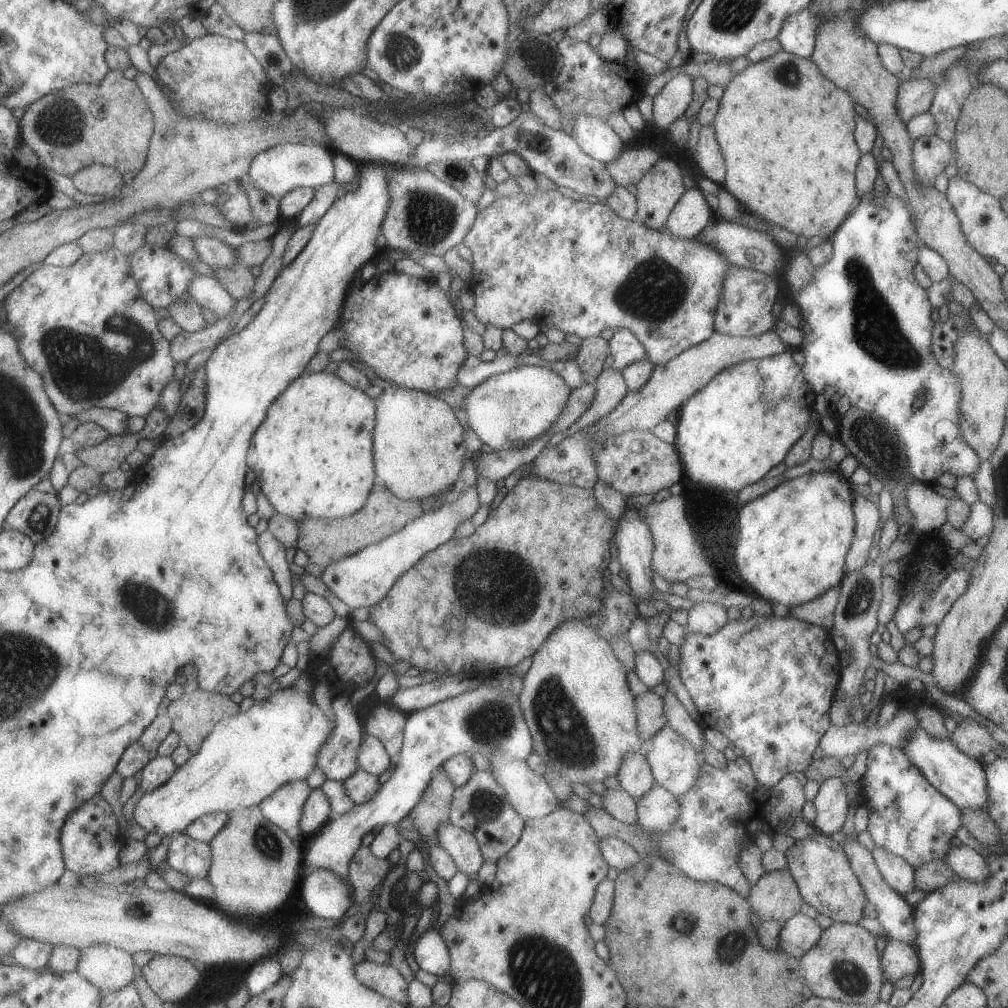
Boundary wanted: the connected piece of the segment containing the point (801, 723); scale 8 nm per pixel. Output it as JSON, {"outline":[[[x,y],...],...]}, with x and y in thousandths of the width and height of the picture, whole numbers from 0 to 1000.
{"outline":[[[767,608],[763,611],[749,611],[748,609],[744,612],[733,611],[731,614],[722,615],[711,627],[707,627],[703,631],[697,631],[693,627],[684,627],[679,622],[676,622],[675,625],[682,627],[682,629],[680,629],[678,639],[672,641],[674,657],[671,662],[675,675],[692,705],[694,714],[701,721],[708,722],[715,726],[715,728],[718,728],[724,740],[731,740],[735,744],[736,751],[745,761],[749,774],[751,774],[755,782],[765,782],[765,780],[771,778],[781,767],[798,767],[801,764],[801,760],[806,756],[805,748],[811,742],[812,733],[822,722],[823,714],[820,705],[827,693],[827,687],[831,683],[832,665],[834,665],[834,661],[832,660],[832,647],[827,644],[822,626],[814,623],[814,621],[809,621],[809,619],[791,615],[791,613],[787,613],[783,609],[781,611],[771,611]]]}

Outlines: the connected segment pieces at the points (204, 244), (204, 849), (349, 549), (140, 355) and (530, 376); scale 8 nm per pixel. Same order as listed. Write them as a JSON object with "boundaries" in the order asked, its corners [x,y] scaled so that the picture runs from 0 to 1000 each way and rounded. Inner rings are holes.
{"boundaries":[[[[197,234],[197,236],[189,236],[189,240],[191,240],[191,246],[193,246],[197,257],[212,268],[229,266],[237,259],[235,254],[231,252],[229,244],[212,235]]],[[[185,825],[174,826],[167,836],[168,859],[191,872],[206,871],[212,851],[207,836],[191,833]]],[[[374,478],[368,488],[366,500],[348,513],[330,516],[313,514],[300,517],[295,544],[302,546],[312,560],[318,563],[325,563],[330,558],[351,551],[367,540],[376,539],[389,530],[399,527],[420,511],[420,500],[417,496],[400,496],[392,492],[381,479]]],[[[114,245],[106,250],[84,251],[70,264],[42,262],[5,296],[6,321],[17,333],[29,363],[43,371],[50,396],[63,415],[94,404],[144,414],[158,403],[162,387],[174,377],[176,359],[171,353],[171,339],[162,333],[154,306],[142,296],[138,280],[130,272],[127,252]]],[[[533,362],[517,363],[508,365],[505,369],[489,371],[475,383],[465,386],[465,391],[461,393],[459,404],[462,410],[462,419],[465,424],[475,433],[478,438],[481,438],[487,445],[511,446],[519,444],[521,440],[541,433],[555,417],[559,407],[563,405],[563,399],[568,389],[559,373],[551,371],[545,365],[539,365]]]]}

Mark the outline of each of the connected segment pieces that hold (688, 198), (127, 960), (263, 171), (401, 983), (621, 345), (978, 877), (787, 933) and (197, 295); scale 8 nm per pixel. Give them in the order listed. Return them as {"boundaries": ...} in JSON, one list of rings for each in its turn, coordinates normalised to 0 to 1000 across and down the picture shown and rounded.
{"boundaries":[[[[690,185],[674,195],[659,224],[667,235],[688,236],[706,218],[707,210]]],[[[92,937],[79,941],[81,948],[78,953],[77,963],[99,980],[102,986],[116,984],[128,978],[134,972],[134,952],[129,944],[108,937]]],[[[281,141],[256,153],[249,161],[247,173],[254,187],[259,187],[277,199],[283,192],[297,186],[316,187],[332,180],[332,150],[322,144],[306,142]]],[[[361,950],[359,954],[353,957],[354,970],[360,974],[364,980],[377,984],[384,990],[393,992],[402,997],[407,994],[406,974],[398,966],[397,962],[390,958],[374,956]]],[[[620,325],[610,327],[606,335],[602,337],[602,341],[604,351],[608,354],[605,364],[612,369],[616,369],[616,365],[620,365],[626,359],[641,355],[640,347],[634,337]]],[[[959,838],[942,839],[934,853],[955,873],[975,875],[977,871],[981,871],[981,861],[977,853]]],[[[788,907],[775,916],[772,925],[772,941],[792,951],[813,933],[815,922],[808,911]]],[[[195,272],[195,276],[189,280],[190,297],[201,306],[209,307],[216,313],[216,317],[225,315],[233,306],[234,296],[209,273]]]]}

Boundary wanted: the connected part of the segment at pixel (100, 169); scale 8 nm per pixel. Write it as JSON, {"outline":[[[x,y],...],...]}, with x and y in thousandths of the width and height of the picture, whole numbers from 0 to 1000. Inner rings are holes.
{"outline":[[[92,163],[73,174],[72,183],[82,192],[106,194],[123,185],[122,172],[108,164]]]}

